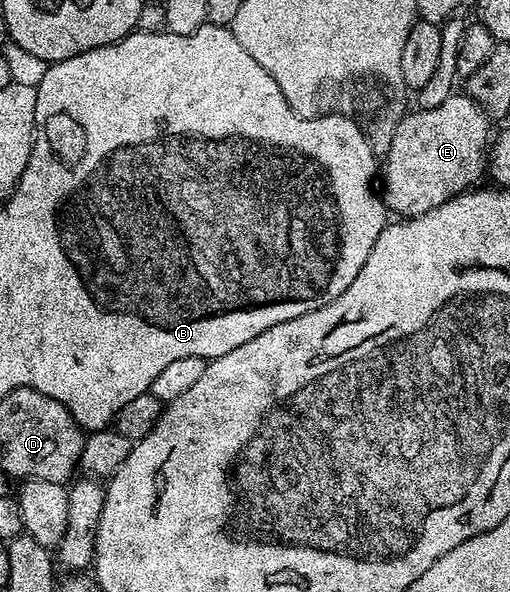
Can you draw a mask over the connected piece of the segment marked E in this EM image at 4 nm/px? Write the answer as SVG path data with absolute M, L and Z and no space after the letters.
M453 93L442 101L442 105L434 105L434 109L409 110L393 127L392 143L382 159L385 208L396 217L425 215L430 213L430 209L438 209L438 205L475 188L479 184L476 182L486 175L486 156L490 146L488 126L490 120L487 113L467 93Z

